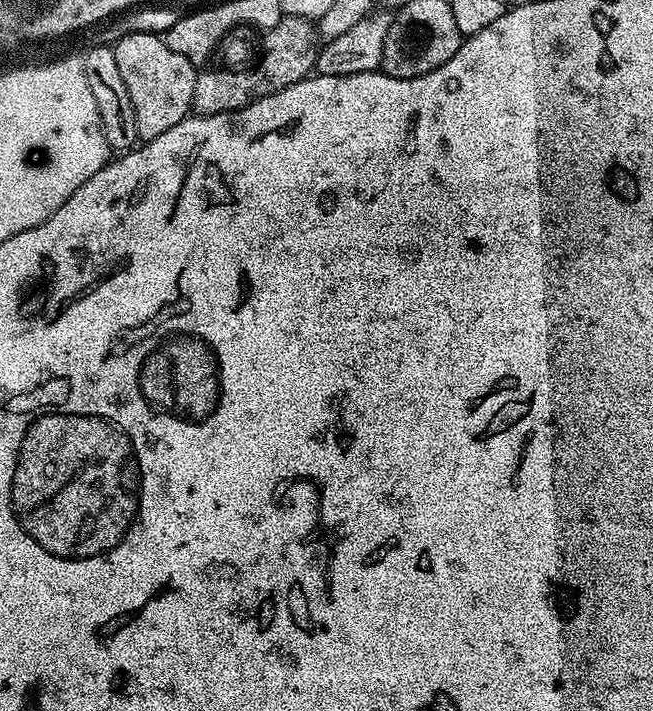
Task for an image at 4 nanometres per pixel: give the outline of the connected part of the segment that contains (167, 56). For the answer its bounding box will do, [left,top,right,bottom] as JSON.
[114,32,197,142]

